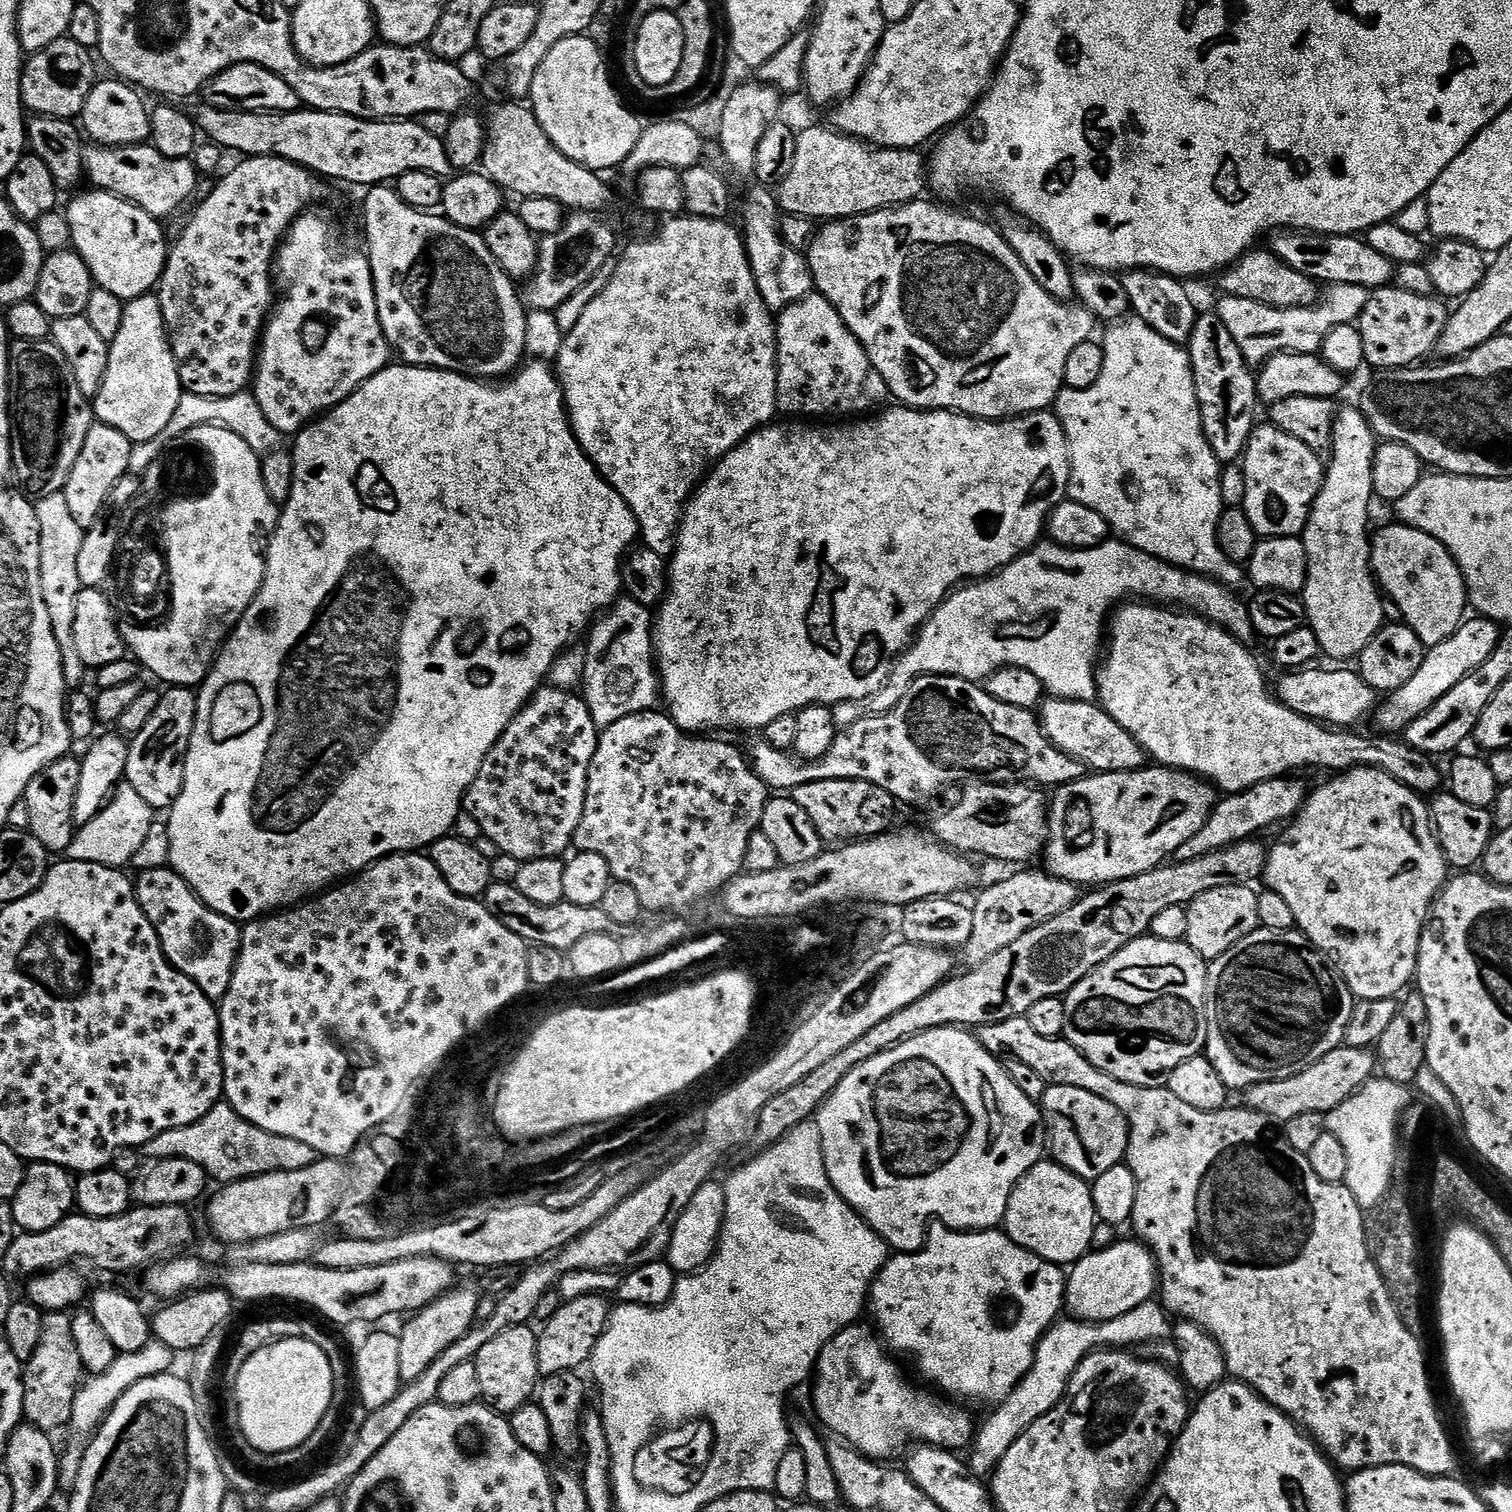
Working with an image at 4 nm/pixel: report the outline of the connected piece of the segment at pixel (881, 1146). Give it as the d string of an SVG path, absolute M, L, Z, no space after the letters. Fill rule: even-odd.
M963 1026L954 1028L935 1028L918 1034L866 1062L862 1062L838 1084L838 1090L820 1108L818 1123L822 1134L822 1154L826 1174L850 1207L884 1239L889 1249L897 1253L919 1252L924 1247L928 1229L933 1222L939 1222L945 1228L953 1230L992 1230L1003 1225L1006 1206L1014 1186L1036 1164L1041 1163L1046 1152L1046 1133L1044 1130L1044 1113L1035 1100L1026 1098L1004 1069L997 1057L985 1050L979 1039Z

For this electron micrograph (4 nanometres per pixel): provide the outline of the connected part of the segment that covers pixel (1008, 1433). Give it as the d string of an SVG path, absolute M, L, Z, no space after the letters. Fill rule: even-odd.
M1155 1299L1142 1302L1142 1306L1134 1306L1134 1310L1130 1310L1130 1314L1122 1314L1122 1318L1110 1318L1106 1322L1098 1322L1097 1324L1075 1318L1057 1319L1056 1323L1045 1332L1044 1338L1036 1345L1034 1362L1028 1373L1021 1378L1018 1386L1005 1400L1001 1400L991 1409L992 1417L985 1422L984 1429L981 1432L979 1429L975 1433L970 1451L967 1453L967 1455L969 1454L968 1460L966 1456L967 1467L968 1464L972 1467L970 1469L971 1475L976 1478L991 1477L1002 1462L1002 1458L1006 1458L1006 1450L1010 1450L1010 1446L1014 1446L1014 1442L1018 1442L1018 1438L1022 1438L1022 1434L1026 1434L1026 1430L1030 1430L1030 1426L1034 1426L1034 1422L1038 1422L1038 1418L1050 1414L1060 1405L1060 1399L1066 1394L1074 1370L1078 1370L1078 1366L1091 1352L1128 1350L1133 1347L1131 1344L1148 1344L1151 1340L1165 1339L1167 1341L1171 1337L1173 1327L1174 1324L1170 1319L1168 1309L1164 1307L1163 1303L1157 1302Z

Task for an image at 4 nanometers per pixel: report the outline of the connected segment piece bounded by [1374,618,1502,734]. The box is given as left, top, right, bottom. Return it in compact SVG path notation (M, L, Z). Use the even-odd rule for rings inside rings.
M1465 619L1460 628L1454 630L1454 634L1450 634L1450 638L1446 638L1446 642L1438 642L1438 646L1427 649L1422 666L1418 666L1418 674L1414 674L1414 678L1410 678L1410 682L1406 682L1406 686L1387 693L1379 701L1374 712L1376 728L1380 731L1377 733L1403 733L1404 729L1410 726L1410 722L1414 722L1422 714L1426 714L1430 710L1430 706L1434 706L1434 702L1438 702L1438 698L1442 698L1442 694L1454 690L1454 686L1458 686L1458 682L1462 682L1462 678L1466 678L1466 674L1470 670L1478 670L1478 666L1482 666L1482 662L1486 662L1486 658L1490 658L1490 654L1494 654L1500 641L1501 625L1497 624L1495 620L1475 619Z

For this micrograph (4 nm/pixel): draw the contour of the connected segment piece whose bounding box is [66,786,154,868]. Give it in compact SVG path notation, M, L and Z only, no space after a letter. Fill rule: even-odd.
M124 786L109 799L108 805L90 822L79 825L76 837L70 842L66 853L67 859L78 862L105 864L111 868L131 865L138 846L142 846L150 826L154 822L154 810L134 789Z

